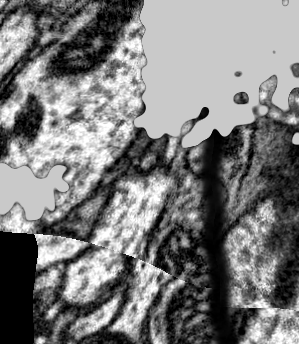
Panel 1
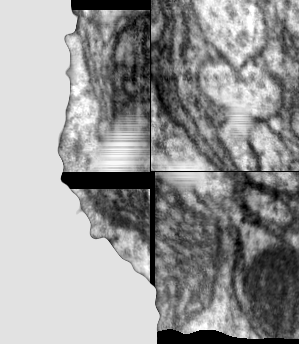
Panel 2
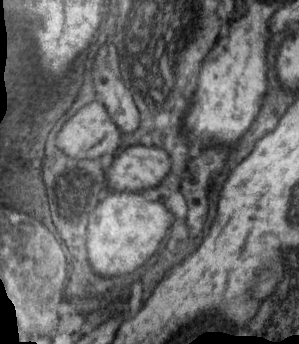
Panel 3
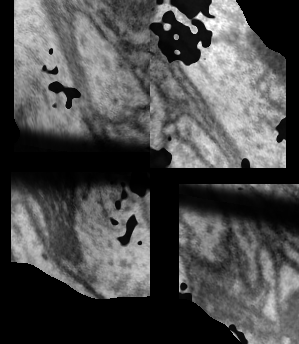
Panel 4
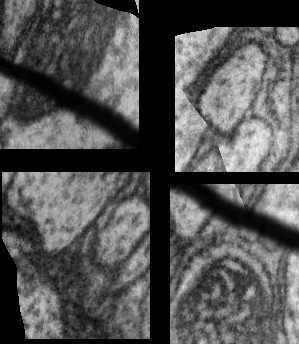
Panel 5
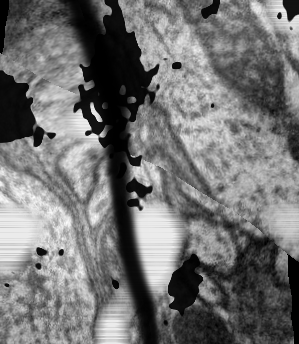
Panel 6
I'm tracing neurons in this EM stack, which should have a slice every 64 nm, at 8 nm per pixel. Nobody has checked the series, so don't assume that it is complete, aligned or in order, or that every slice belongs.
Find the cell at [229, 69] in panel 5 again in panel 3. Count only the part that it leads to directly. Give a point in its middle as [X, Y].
[123, 231]

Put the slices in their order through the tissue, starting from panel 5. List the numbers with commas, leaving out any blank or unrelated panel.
5, 4, 2, 6, 1, 3

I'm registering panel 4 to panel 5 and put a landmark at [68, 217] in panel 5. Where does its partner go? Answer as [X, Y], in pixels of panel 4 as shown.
[135, 252]

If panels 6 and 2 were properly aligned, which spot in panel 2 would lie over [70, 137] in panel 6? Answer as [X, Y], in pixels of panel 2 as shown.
[216, 114]

